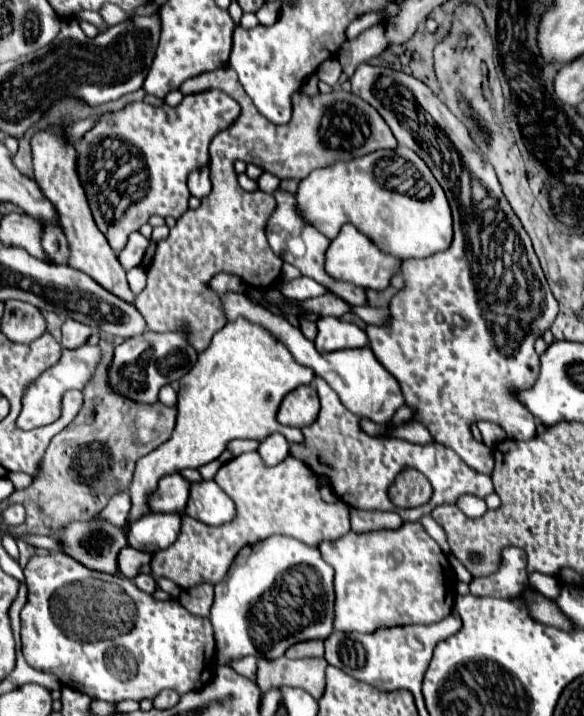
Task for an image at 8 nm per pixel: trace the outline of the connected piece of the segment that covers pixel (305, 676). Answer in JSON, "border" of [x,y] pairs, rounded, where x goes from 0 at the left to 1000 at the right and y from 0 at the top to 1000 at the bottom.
{"border":[[[491,918],[440,923],[440,957],[447,965],[471,959],[512,959],[533,968],[539,976],[550,973],[557,959],[557,932],[560,923],[550,920],[509,920],[498,923]]]}

